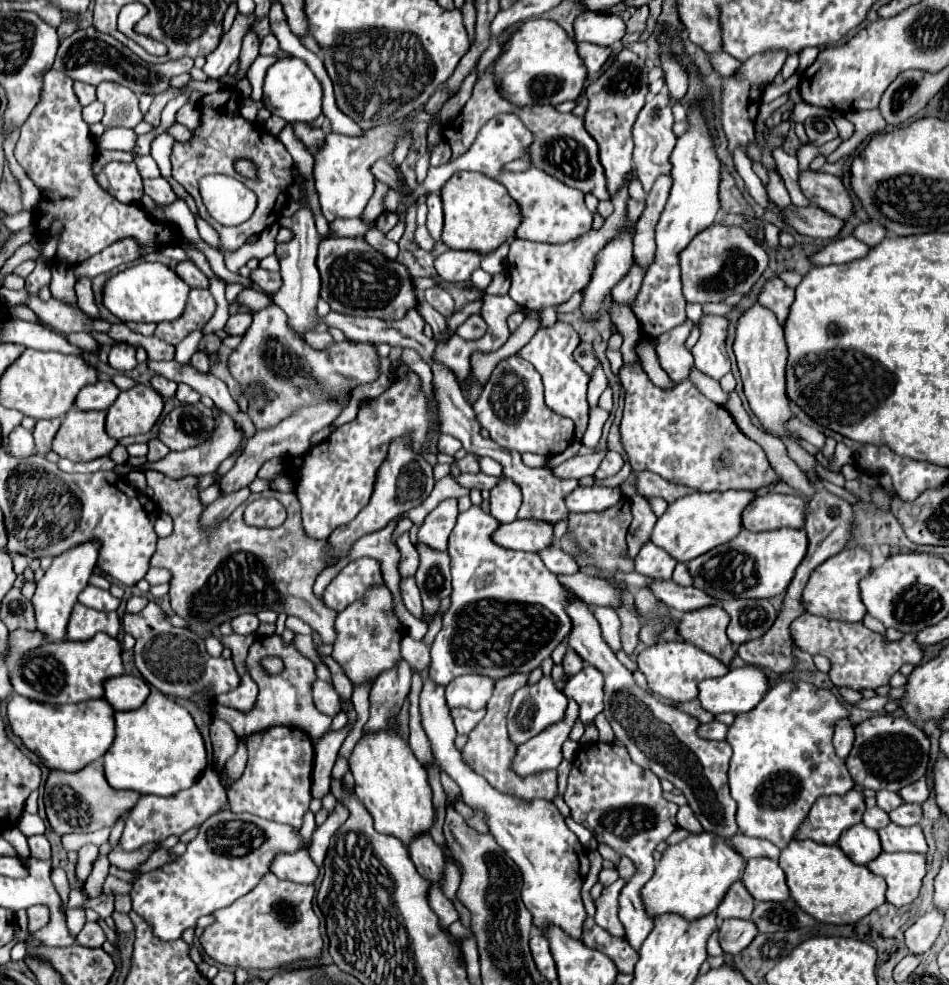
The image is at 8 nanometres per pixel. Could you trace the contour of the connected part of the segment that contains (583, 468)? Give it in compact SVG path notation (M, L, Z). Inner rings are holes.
M608 448L606 450L594 450L590 454L584 454L584 456L574 456L566 462L562 462L560 466L556 466L552 472L556 476L562 476L562 478L576 478L580 480L582 476L594 476L594 472L598 470L600 462L604 460L604 456L608 454Z

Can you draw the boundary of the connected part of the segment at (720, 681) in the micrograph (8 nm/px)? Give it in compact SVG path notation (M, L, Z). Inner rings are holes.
M742 666L732 668L722 678L708 678L700 682L698 700L712 714L722 712L750 712L758 706L772 682L762 668Z

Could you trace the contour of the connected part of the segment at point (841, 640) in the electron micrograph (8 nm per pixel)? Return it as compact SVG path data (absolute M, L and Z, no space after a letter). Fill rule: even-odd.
M808 612L800 614L792 624L790 624L792 640L806 650L808 654L822 654L830 658L832 670L830 670L830 680L836 688L852 688L852 690L866 690L866 688L880 688L886 686L890 676L900 670L902 664L918 664L922 658L922 648L914 642L912 634L904 634L902 640L890 642L882 640L880 634L868 630L864 624L840 624L838 620L824 620L818 616L810 616Z

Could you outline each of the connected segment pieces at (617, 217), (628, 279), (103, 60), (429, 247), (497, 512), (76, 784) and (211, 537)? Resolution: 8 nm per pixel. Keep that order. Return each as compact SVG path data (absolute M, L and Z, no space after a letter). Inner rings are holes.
M630 170L624 178L624 184L614 194L614 212L604 220L604 226L600 230L590 230L578 240L570 240L566 244L546 244L532 242L530 240L514 238L510 242L508 252L508 270L512 274L512 286L510 286L510 298L526 310L544 310L552 304L566 302L576 290L582 290L592 276L594 270L594 258L596 254L614 238L618 232L626 228L626 212L628 212L628 184L636 176L634 170Z
M632 264L632 268L628 270L628 274L612 288L612 298L620 304L632 304L634 296L638 294L638 288L642 284L642 276L644 276L644 268L640 264Z
M86 28L86 30L76 30L70 38L66 38L56 54L54 68L68 74L72 80L80 80L92 86L98 86L100 82L116 82L126 88L130 88L136 94L162 94L170 90L170 78L178 76L182 72L190 72L194 66L192 58L180 58L180 60L170 60L164 64L148 64L140 60L130 48L126 48L122 42L116 38L98 32L96 28Z
M418 226L418 228L416 228L416 244L418 244L422 250L426 250L426 252L432 252L432 250L434 250L434 240L430 238L426 226Z
M504 478L502 484L490 490L490 514L502 524L516 520L520 504L522 504L520 488L514 486L514 482L508 478Z
M94 760L78 772L58 772L52 770L44 784L44 804L52 830L60 836L70 832L96 832L104 826L114 826L114 822L126 812L132 810L140 794L132 790L114 790L106 778L102 760Z
M148 470L144 474L148 486L154 490L154 502L174 520L174 532L158 540L158 550L152 556L150 566L168 568L172 572L172 610L188 622L188 630L200 636L212 636L218 632L220 624L230 622L240 614L274 610L278 614L284 612L286 616L298 616L320 634L322 644L334 644L338 636L334 628L338 612L328 608L324 600L312 592L314 580L328 564L328 542L312 540L306 536L296 494L284 494L276 490L252 493L240 508L230 514L230 518L218 522L212 528L204 528L200 524L200 516L206 506L200 502L196 476L172 480L156 470ZM256 498L276 498L282 502L288 512L284 524L278 528L248 526L242 514L246 506Z

